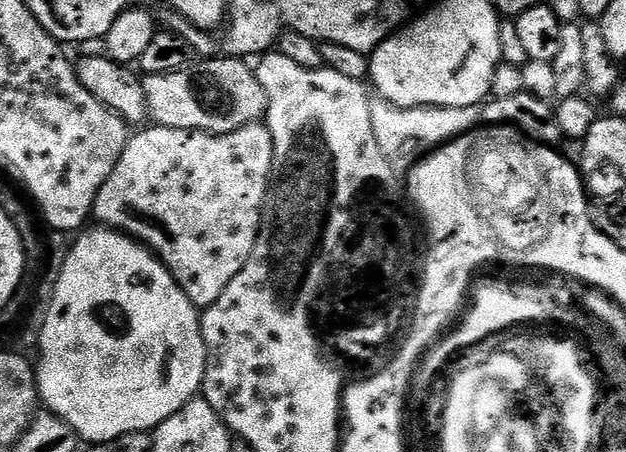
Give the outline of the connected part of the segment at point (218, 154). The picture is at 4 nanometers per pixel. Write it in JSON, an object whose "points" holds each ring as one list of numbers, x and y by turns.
{"points":[[263,122,248,123,229,135,159,125,140,130,144,129,129,138,122,157,118,157,118,165,114,165,114,173,110,173,106,185,98,189,92,215,97,224,122,231,143,243,164,264,197,309,209,307,222,297,222,289,234,281,250,253,254,253,268,179,272,176,272,134]]}

